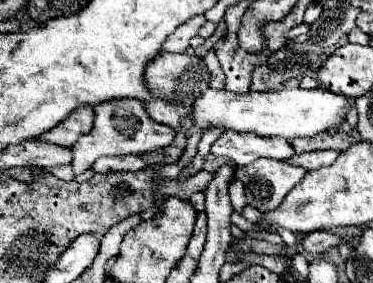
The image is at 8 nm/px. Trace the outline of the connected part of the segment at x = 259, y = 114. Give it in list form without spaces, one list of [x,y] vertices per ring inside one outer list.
[[[208,89],[204,95],[196,99],[196,105],[192,109],[194,125],[200,129],[210,127],[222,127],[222,129],[234,129],[240,133],[254,133],[262,137],[282,137],[282,139],[294,139],[294,137],[314,137],[324,131],[338,131],[340,125],[346,121],[346,115],[350,111],[350,99],[346,95],[336,95],[332,91],[324,89],[278,89],[278,91],[248,91],[244,95],[226,93]]]

